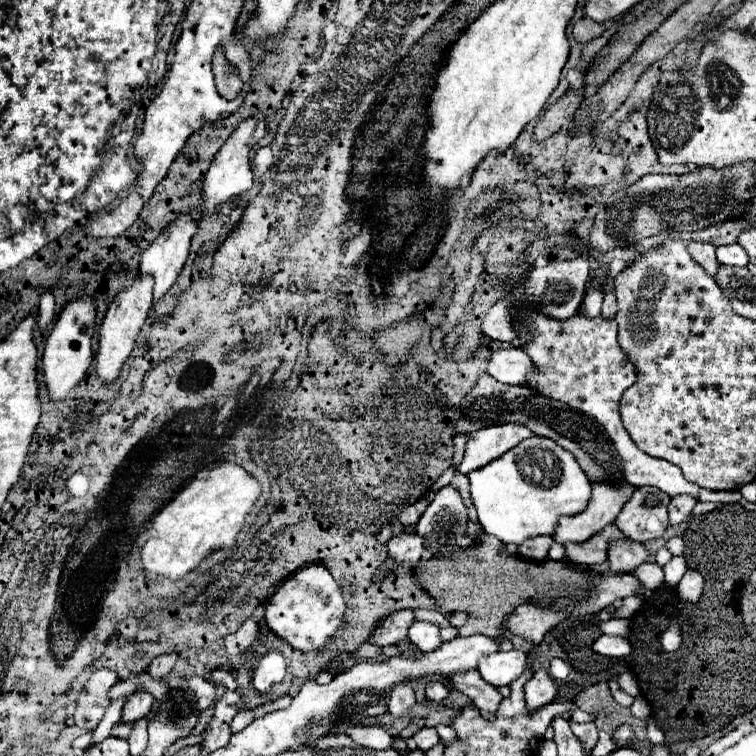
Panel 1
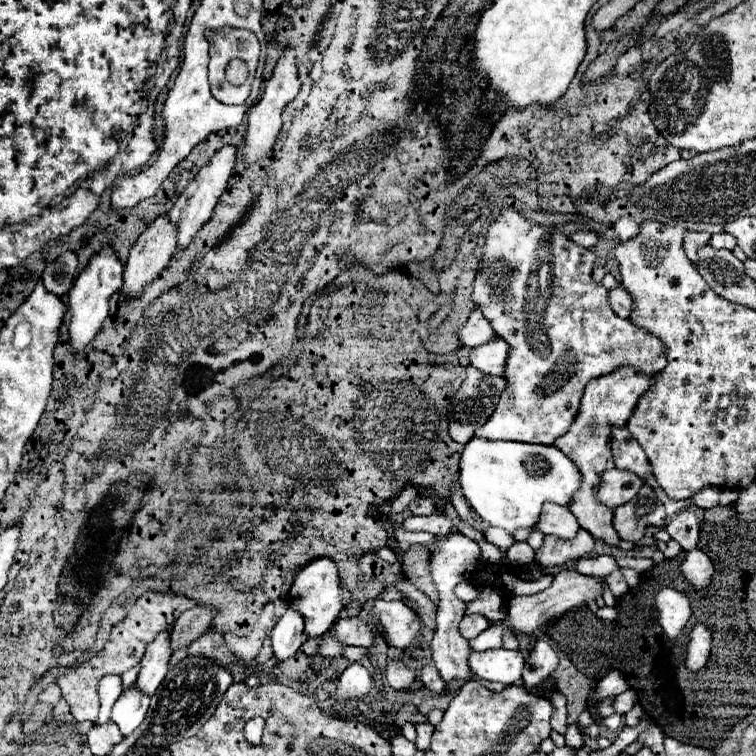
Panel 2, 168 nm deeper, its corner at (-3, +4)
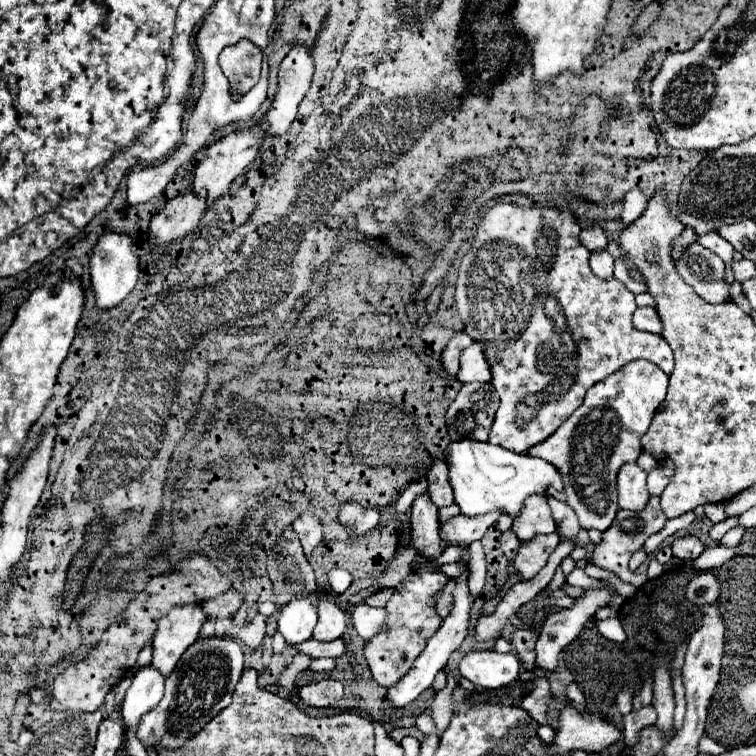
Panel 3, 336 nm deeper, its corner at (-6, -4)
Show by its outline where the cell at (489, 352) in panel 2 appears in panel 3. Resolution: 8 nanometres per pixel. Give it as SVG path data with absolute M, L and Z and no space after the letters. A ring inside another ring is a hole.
M474 342L468 350L460 354L460 372L456 376L460 382L490 382L492 370L488 368L488 358L484 356L482 344Z

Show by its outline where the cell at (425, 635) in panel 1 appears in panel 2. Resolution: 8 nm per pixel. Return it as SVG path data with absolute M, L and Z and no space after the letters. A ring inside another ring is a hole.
M375 600L371 612L381 636L395 648L404 650L411 646L421 632L421 622L413 620L413 612L409 612L409 608L405 608L401 602Z

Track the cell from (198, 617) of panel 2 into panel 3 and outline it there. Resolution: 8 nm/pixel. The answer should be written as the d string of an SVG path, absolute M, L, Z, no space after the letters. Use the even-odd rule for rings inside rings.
M228 590L226 594L214 598L214 600L208 600L202 604L202 610L206 614L206 618L228 618L228 616L234 616L236 610L240 608L242 604L242 594L236 592L236 590Z

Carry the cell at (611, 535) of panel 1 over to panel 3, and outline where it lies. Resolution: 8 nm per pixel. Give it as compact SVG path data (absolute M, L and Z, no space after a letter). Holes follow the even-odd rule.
M556 532L540 534L540 536L534 536L530 542L520 544L514 566L520 572L522 580L534 578L546 566L550 554L556 550L558 544L560 544L560 536Z

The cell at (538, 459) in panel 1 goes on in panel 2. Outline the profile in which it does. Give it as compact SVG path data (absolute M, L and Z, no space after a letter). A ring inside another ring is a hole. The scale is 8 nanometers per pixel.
M473 436L461 454L461 492L481 520L505 528L513 534L517 528L533 528L541 506L555 502L567 506L579 488L577 466L555 446L535 446L525 442L499 442Z

